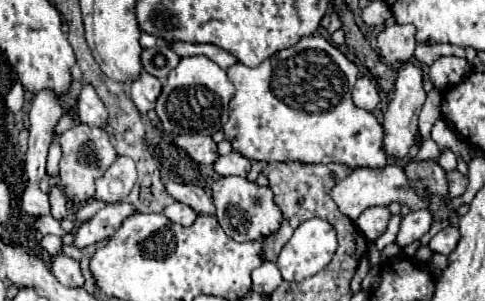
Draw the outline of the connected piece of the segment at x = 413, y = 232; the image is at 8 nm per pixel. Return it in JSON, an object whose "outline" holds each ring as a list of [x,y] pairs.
{"outline":[[[429,209],[411,211],[401,221],[401,229],[399,229],[399,235],[397,235],[397,245],[407,247],[409,243],[421,239],[431,229],[431,223],[433,223],[433,213]]]}

